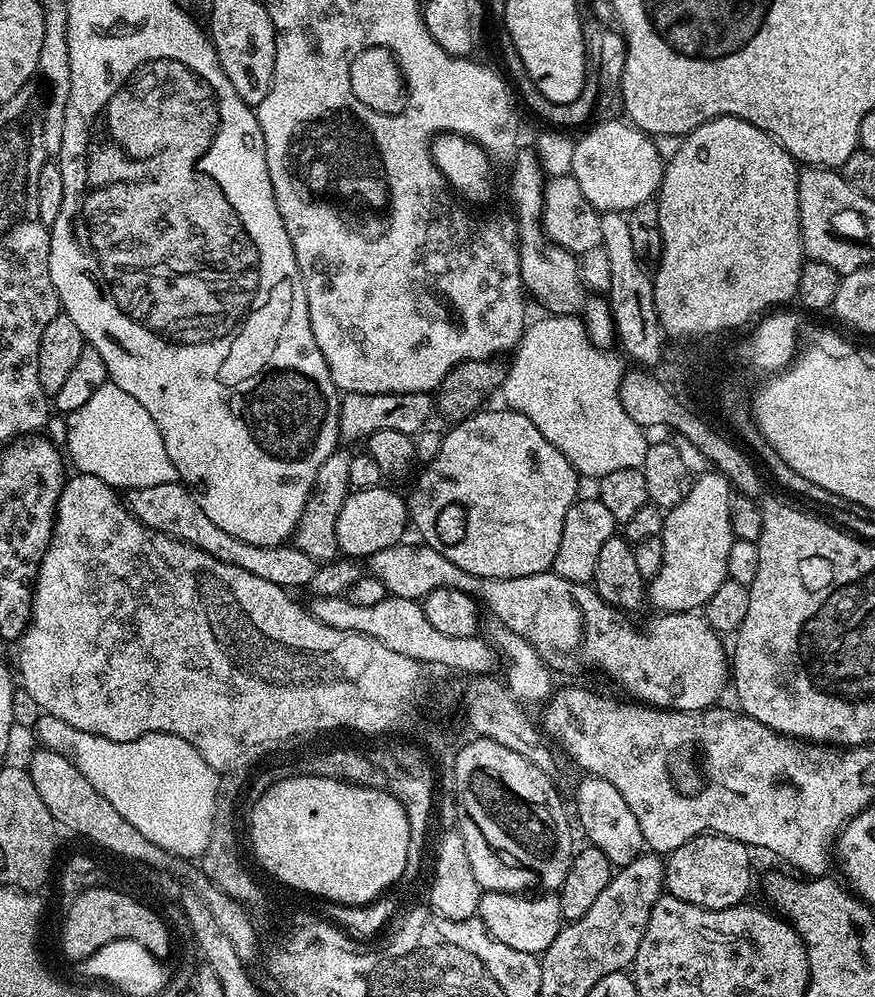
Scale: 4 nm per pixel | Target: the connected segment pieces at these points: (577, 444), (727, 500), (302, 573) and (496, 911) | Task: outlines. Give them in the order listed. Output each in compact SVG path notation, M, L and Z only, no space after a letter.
M544 314L541 317L541 320L536 320L533 324L531 321L525 327L524 337L514 349L512 365L509 363L504 373L503 403L514 412L531 414L542 428L542 438L558 446L558 450L566 454L581 477L601 478L614 470L641 469L650 440L649 437L646 438L645 429L634 422L622 406L620 380L624 369L619 360L611 351L591 344L584 322L579 316Z
M707 470L697 475L690 486L690 494L678 506L674 506L664 517L662 539L662 570L647 585L646 596L661 613L696 612L703 609L704 603L728 579L726 558L730 558L730 546L733 542L732 523L730 522L730 506L734 489L721 472Z
M182 482L132 488L125 493L124 501L135 517L148 528L172 536L185 544L194 545L195 548L205 550L206 553L218 558L219 561L248 570L256 577L265 578L268 582L274 582L281 588L295 590L300 586L307 587L317 570L317 561L295 545L250 546L248 543L242 542L241 539L227 534L226 530L217 527L206 514L202 513L197 500Z
M484 892L480 897L478 918L498 942L506 942L510 950L543 954L560 933L562 917L560 898L556 894L517 894L515 892Z

